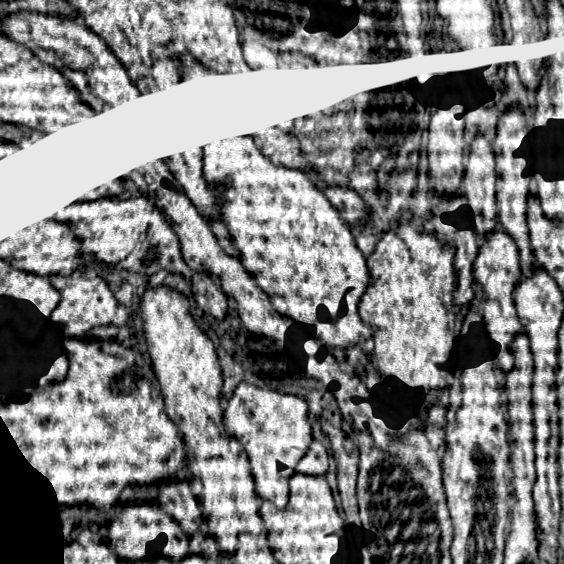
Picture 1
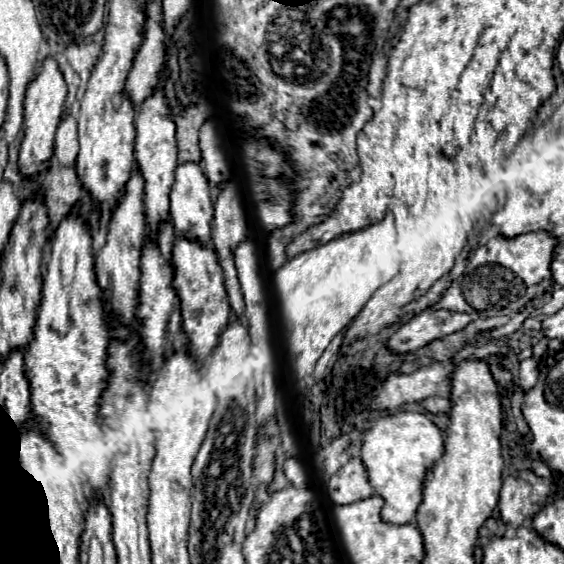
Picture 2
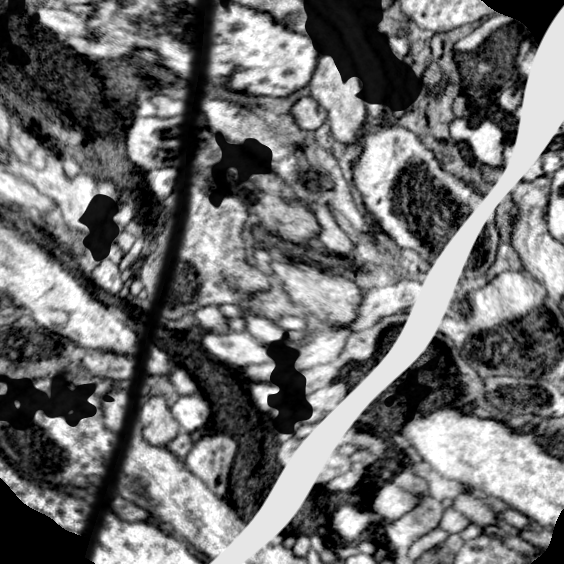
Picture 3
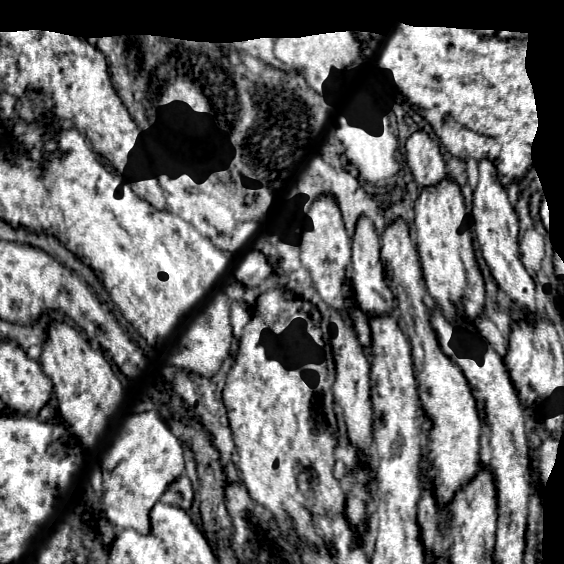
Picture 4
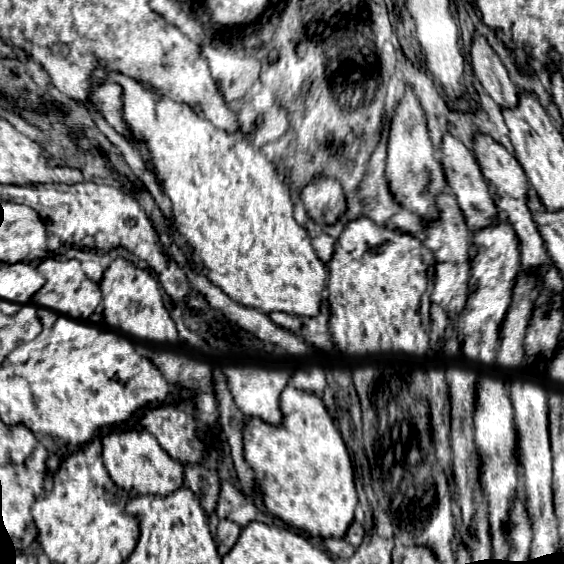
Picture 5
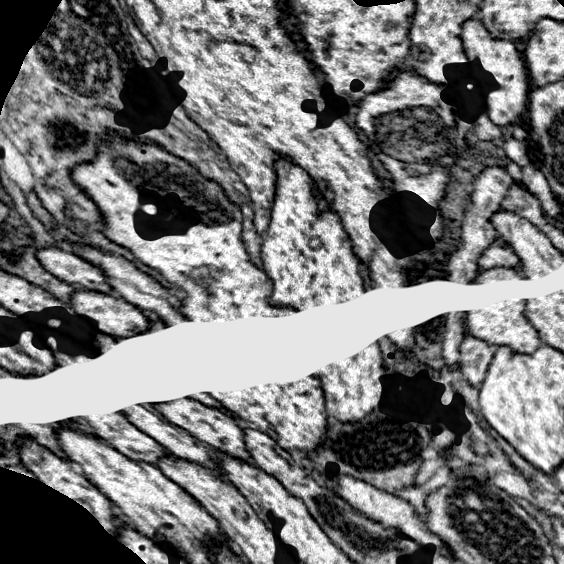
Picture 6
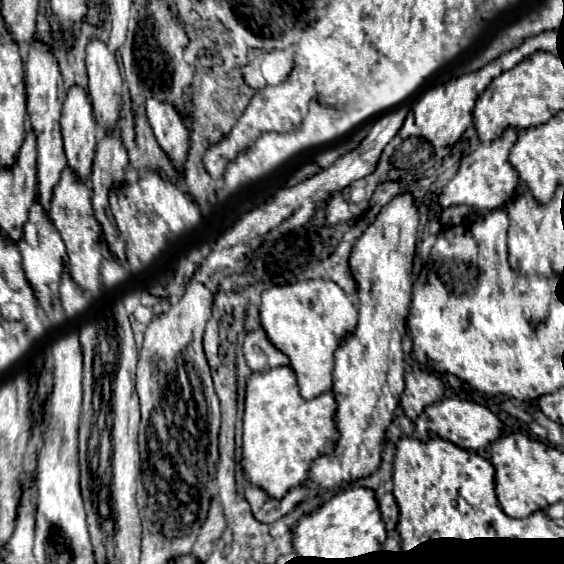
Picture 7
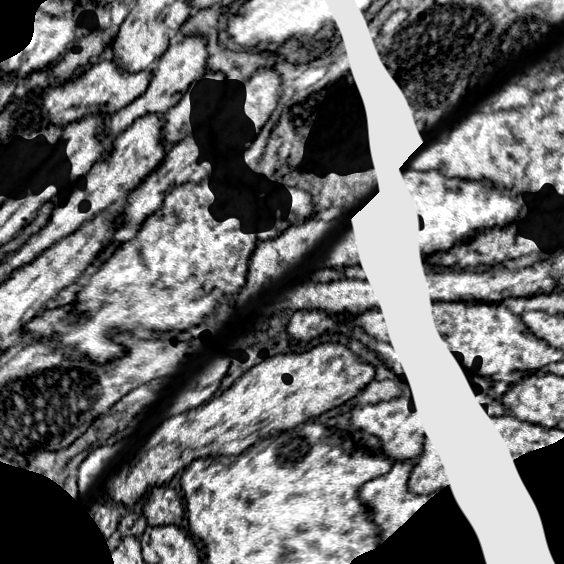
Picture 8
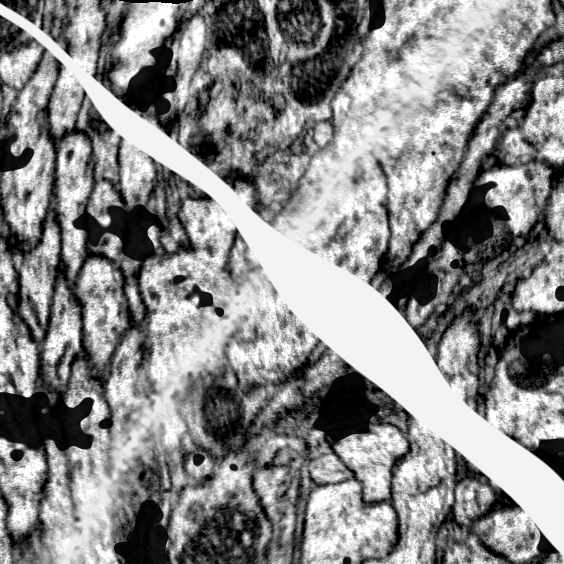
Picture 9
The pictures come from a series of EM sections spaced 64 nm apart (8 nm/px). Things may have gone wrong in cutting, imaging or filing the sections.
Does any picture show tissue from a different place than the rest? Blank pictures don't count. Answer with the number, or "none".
3

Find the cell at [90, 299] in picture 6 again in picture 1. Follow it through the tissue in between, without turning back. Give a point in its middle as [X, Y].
[478, 185]

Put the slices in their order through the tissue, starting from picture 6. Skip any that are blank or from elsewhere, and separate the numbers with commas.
6, 2, 9, 7, 1, 8, 5, 4

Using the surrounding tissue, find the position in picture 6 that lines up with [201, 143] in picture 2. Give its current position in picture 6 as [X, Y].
[68, 282]

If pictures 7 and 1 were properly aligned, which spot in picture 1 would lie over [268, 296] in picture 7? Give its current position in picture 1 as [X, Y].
[293, 406]

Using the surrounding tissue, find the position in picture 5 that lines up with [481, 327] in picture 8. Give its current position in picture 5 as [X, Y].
[109, 211]

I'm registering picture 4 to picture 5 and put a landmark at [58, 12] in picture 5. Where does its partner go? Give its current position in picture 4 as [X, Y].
[41, 71]

